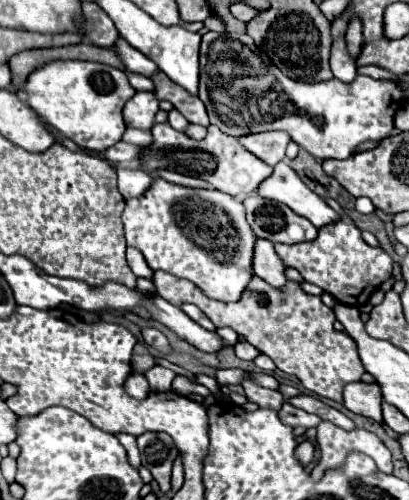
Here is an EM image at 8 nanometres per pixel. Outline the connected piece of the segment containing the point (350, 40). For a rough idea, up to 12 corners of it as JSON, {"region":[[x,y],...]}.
{"region":[[351,18],[347,24],[347,50],[359,56],[363,36],[361,20]]}

